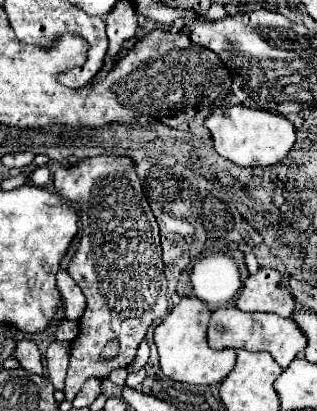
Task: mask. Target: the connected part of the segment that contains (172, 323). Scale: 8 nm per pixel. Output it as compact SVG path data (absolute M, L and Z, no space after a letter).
M183 297L177 307L157 325L155 329L155 345L159 351L159 365L165 377L181 383L195 385L211 385L221 383L235 365L235 349L213 351L207 345L207 323L211 311L205 303L193 297Z

